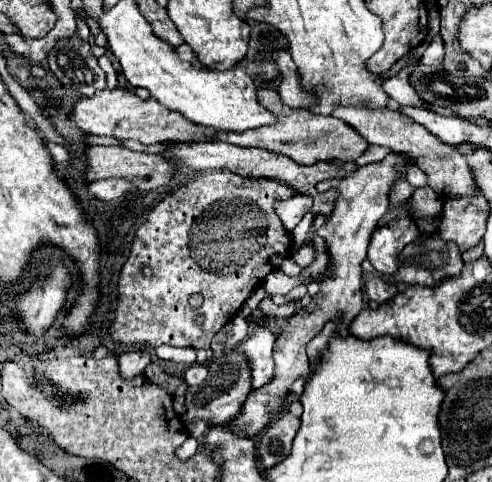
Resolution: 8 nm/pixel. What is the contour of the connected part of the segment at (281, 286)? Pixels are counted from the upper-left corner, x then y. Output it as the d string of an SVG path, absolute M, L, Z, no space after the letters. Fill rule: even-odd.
M272 271L272 273L264 279L264 287L266 287L268 295L278 295L278 293L284 295L284 293L292 291L296 285L300 285L304 277L306 277L306 275L302 275L302 277L298 277L298 279L290 279L290 277L286 277L282 271Z

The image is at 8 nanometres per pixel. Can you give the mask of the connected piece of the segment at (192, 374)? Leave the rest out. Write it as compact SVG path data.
M194 363L194 365L190 365L186 369L184 379L186 379L188 385L202 385L204 379L206 379L206 375L208 375L208 369L204 365L200 365L200 363Z

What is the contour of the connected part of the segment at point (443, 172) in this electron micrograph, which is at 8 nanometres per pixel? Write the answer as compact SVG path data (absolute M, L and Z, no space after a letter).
M360 103L360 105L340 105L332 111L332 117L346 121L350 127L362 133L364 139L372 145L384 145L392 151L404 151L408 155L414 155L418 159L418 167L428 175L428 185L440 197L456 197L456 195L474 193L474 179L466 159L462 159L452 145L442 143L438 137L430 135L422 125L414 123L412 119L406 119L398 111L390 111L386 107L370 107L366 103L362 107Z

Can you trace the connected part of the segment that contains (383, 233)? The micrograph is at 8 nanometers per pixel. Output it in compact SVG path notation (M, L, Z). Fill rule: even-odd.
M400 211L400 215L386 227L376 227L368 247L368 259L372 267L380 273L396 271L396 253L402 251L404 245L412 243L420 235L418 227L408 220L408 215ZM396 221L399 221L396 225Z

